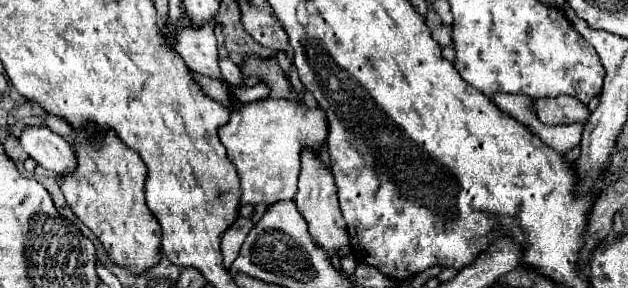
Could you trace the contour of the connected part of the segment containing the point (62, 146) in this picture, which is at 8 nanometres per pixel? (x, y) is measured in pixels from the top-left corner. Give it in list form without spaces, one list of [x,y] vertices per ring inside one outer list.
[[[24,126],[20,144],[36,164],[54,170],[56,174],[64,174],[76,166],[70,144],[48,126]]]

